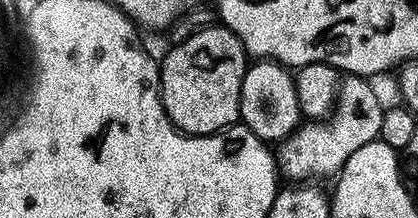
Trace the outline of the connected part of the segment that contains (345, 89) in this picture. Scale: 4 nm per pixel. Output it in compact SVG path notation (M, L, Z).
M346 75L338 84L338 102L334 105L334 110L324 119L317 121L306 121L294 128L291 135L281 140L282 155L280 151L280 171L286 175L290 181L318 181L321 175L337 176L342 170L344 161L360 149L360 145L368 145L368 141L379 138L380 125L382 124L382 112L384 103L378 100L378 95L374 92L374 87L369 78L360 75Z

